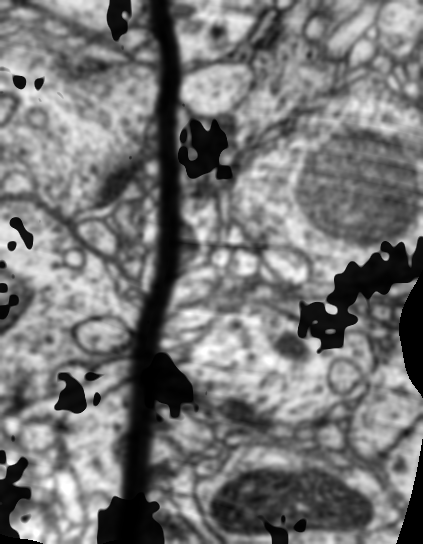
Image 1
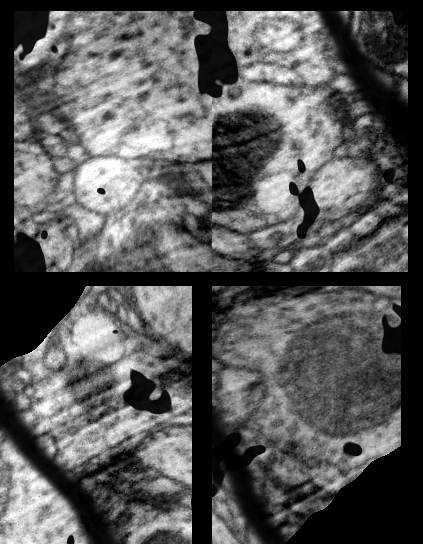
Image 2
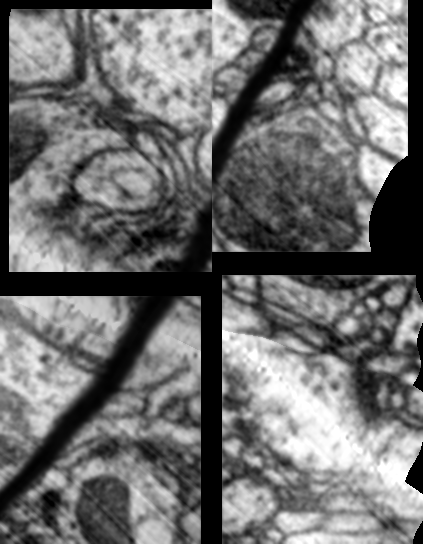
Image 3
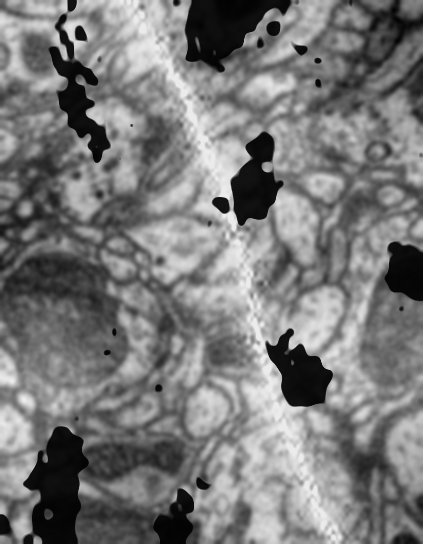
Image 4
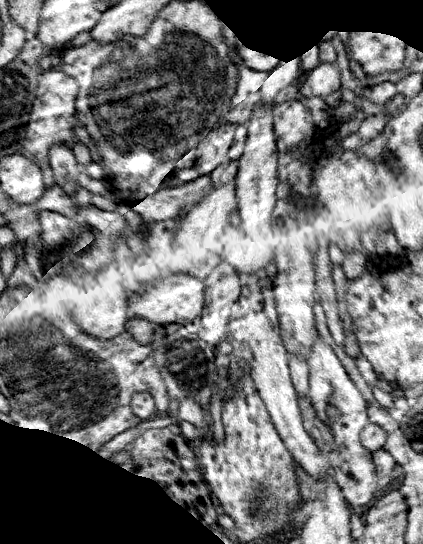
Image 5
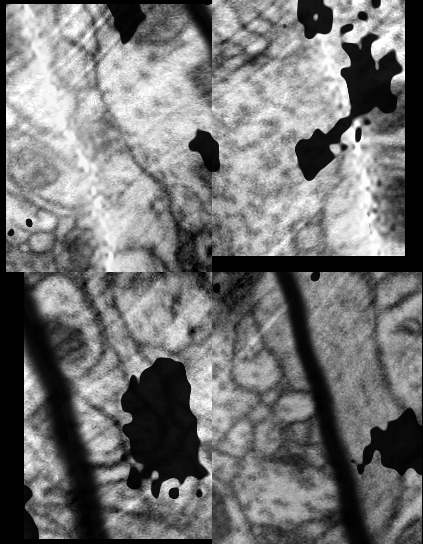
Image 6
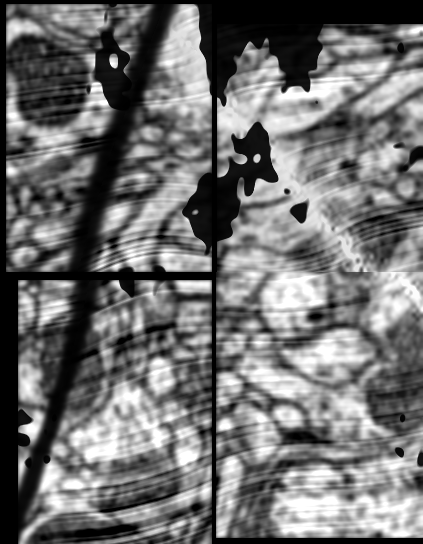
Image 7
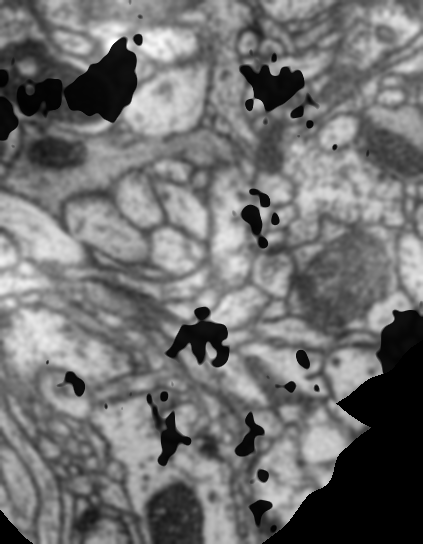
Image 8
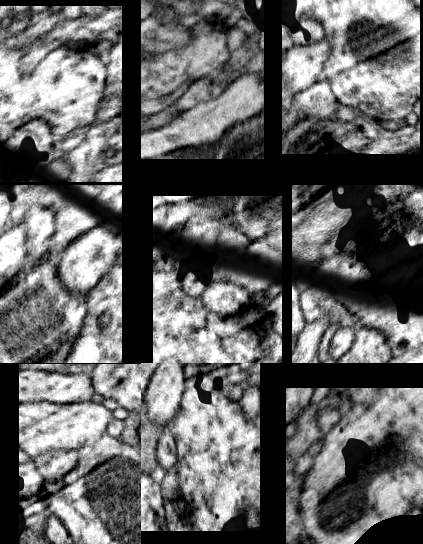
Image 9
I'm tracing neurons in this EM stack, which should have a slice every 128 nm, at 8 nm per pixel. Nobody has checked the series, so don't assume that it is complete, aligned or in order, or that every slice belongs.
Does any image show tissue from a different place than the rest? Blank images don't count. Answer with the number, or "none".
6

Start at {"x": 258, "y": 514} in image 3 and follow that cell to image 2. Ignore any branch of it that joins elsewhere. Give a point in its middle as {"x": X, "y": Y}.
{"x": 341, "y": 186}

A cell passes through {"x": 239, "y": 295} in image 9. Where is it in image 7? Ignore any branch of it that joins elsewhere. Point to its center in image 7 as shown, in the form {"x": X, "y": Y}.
{"x": 162, "y": 376}

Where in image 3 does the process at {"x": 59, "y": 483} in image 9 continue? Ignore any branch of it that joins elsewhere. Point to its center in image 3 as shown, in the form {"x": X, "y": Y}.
{"x": 355, "y": 71}

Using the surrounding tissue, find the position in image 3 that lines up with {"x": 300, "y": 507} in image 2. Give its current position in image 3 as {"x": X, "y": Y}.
{"x": 381, "y": 355}

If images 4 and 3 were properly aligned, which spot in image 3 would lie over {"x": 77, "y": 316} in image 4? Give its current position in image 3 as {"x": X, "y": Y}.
{"x": 260, "y": 199}

